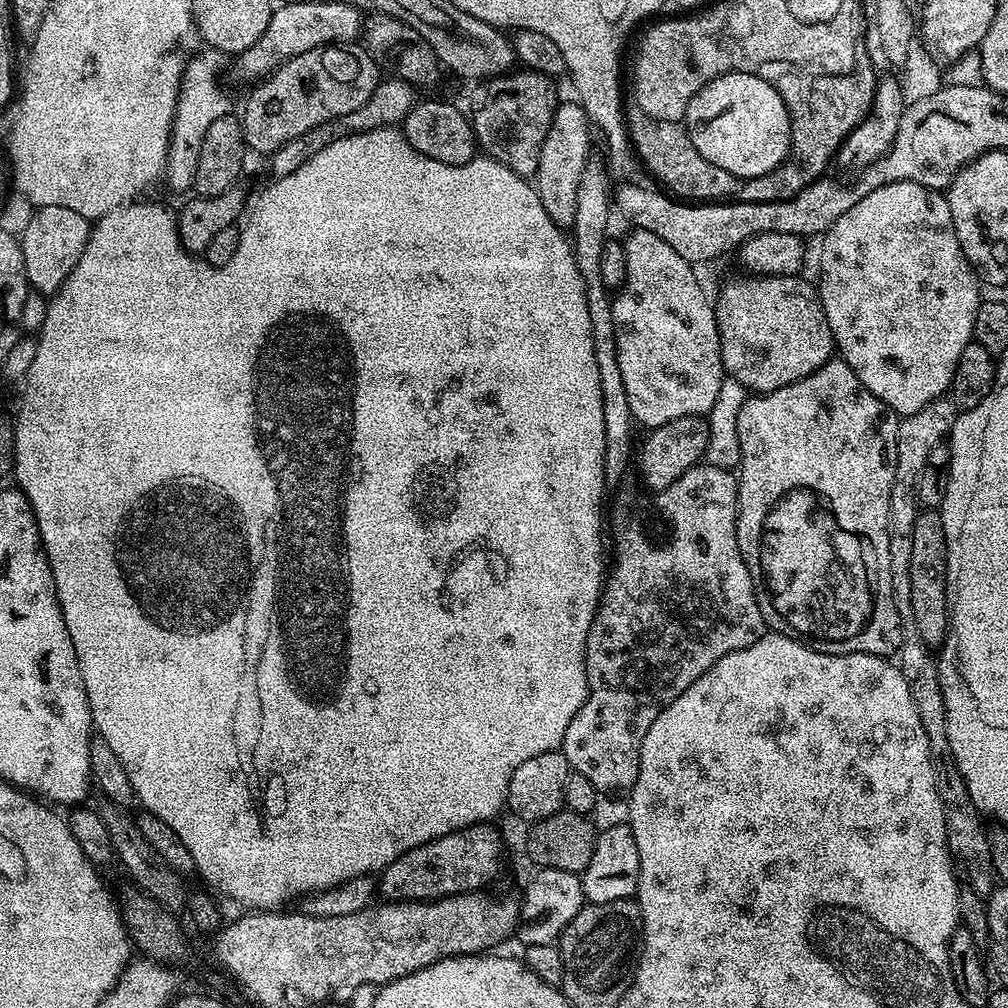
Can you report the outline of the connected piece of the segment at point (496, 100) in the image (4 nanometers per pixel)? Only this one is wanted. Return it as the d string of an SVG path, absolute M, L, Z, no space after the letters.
M513 70L503 76L493 76L481 83L472 100L470 119L472 129L476 131L476 142L483 155L502 162L510 170L514 170L525 178L535 177L538 166L538 154L542 150L542 142L546 138L546 130L550 130L550 122L554 118L554 110L558 103L556 92L552 89L553 81L540 72L531 70Z

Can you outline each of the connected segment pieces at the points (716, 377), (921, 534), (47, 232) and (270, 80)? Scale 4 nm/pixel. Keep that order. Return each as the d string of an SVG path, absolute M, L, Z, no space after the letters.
M636 228L628 237L623 237L622 243L626 250L626 282L612 296L612 313L614 314L614 338L618 350L618 367L622 370L622 378L626 381L626 398L630 401L633 421L639 427L641 424L644 430L651 430L687 416L707 417L711 407L714 406L715 398L718 397L719 387L726 377L720 353L720 335L716 325L716 309L713 301L710 296L708 300L707 294L704 293L704 288L700 285L699 278L696 277L697 269L694 265L686 258L682 258L682 254L678 254L678 250L674 250L674 246L662 242L662 238L658 238L658 234L654 234L650 230Z
M924 510L919 513L914 522L913 549L910 559L910 599L911 605L914 606L914 622L918 622L918 634L922 642L926 642L933 650L939 649L950 636L950 609L947 602L947 542L946 534L943 532L943 522L944 519L941 518L939 511Z
M45 207L33 212L23 233L18 236L22 250L22 262L26 266L26 278L33 289L54 294L66 282L66 278L78 266L82 250L88 241L90 220L77 211L65 207Z
M351 43L324 44L321 48L306 50L298 58L290 58L281 68L255 85L244 104L242 117L245 145L256 152L277 152L290 138L322 126L322 122L358 110L362 102L374 94L382 79L381 69L367 47L352 48Z

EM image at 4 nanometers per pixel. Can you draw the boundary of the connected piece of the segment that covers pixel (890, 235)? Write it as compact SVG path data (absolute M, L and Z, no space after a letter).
M909 180L882 186L866 194L866 198L854 202L854 206L850 206L850 210L846 210L846 214L842 214L842 218L838 218L838 222L834 222L834 226L830 226L828 231L823 233L820 242L818 291L839 359L846 361L850 370L854 370L858 382L862 382L862 386L866 386L866 390L870 390L870 394L874 394L874 398L882 401L891 412L896 413L897 417L912 415L922 410L928 403L941 399L951 389L954 370L958 366L958 358L962 358L962 350L966 350L966 346L973 343L974 318L978 314L978 306L982 299L981 281L958 242L958 234L954 230L954 218L950 218L947 195L934 188L918 186Z

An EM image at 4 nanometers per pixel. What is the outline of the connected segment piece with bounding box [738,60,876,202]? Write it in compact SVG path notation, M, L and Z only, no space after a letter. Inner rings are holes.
M789 60L762 63L758 71L759 76L775 86L782 102L786 102L786 110L792 119L792 150L788 153L788 159L770 174L762 174L758 178L743 181L738 193L739 202L778 202L797 196L803 188L810 186L827 173L824 171L827 170L828 163L831 165L835 161L837 152L844 145L844 140L863 122L872 108L876 84L868 84L868 76L864 76L864 80L816 80L819 73L791 64Z

